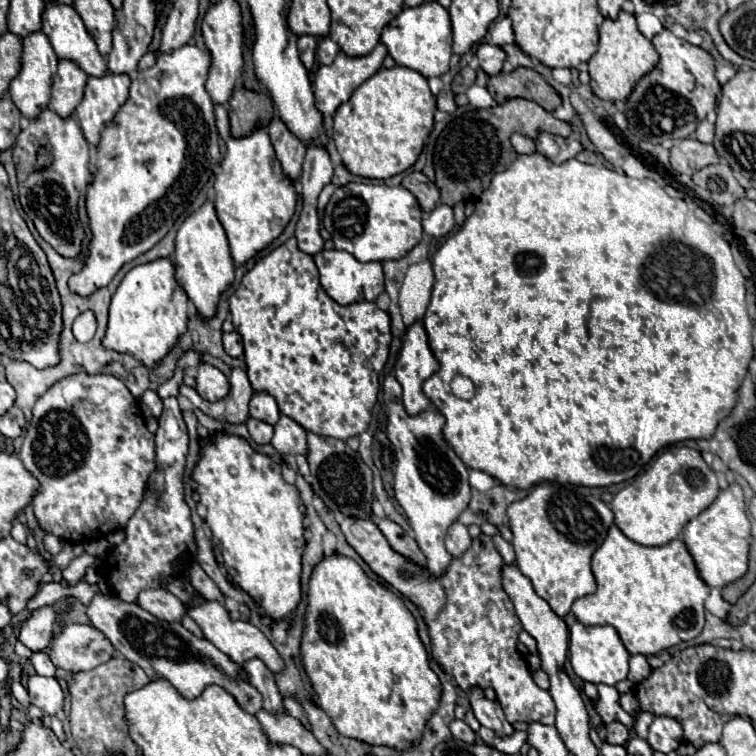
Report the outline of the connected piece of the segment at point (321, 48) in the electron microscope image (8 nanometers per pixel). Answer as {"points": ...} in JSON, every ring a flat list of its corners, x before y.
{"points":[[322,38,318,42,318,48,316,48,316,58,320,64,332,64,332,60,336,58,336,54,340,52,338,44,332,40,332,38]]}

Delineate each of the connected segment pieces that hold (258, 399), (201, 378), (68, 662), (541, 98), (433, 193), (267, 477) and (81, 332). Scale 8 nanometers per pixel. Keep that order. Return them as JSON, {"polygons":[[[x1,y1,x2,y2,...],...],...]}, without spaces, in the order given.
{"polygons":[[[262,392,262,394,252,396,252,400,250,400,250,416,274,426,278,422,278,418,280,418,280,410,278,410,276,400,272,396,268,396,266,392]],[[200,364,198,366,198,376,196,376,196,392,208,400,208,402,216,402,222,400,224,396,228,396,230,392,230,382,228,378,214,366,210,364]],[[66,624,60,632,52,632,50,644,40,650,48,654,52,664,64,672,86,672,114,656,106,636,88,624]],[[516,68,514,72,500,72,490,76,488,92,494,96,498,104,508,98,526,98,540,104,544,110,552,112,558,104,562,104,558,92,550,88,550,84,530,68]],[[422,172,406,174,402,178,402,186,416,196,416,200,424,212,430,212,440,200,440,192,438,192,436,184,432,184]],[[218,434,206,448,202,458,198,460,192,478,198,482,200,504,208,508,206,524,212,530,214,544,224,556,224,564,232,580,252,596,252,600,266,610,272,620,282,620,290,616,300,598,300,574,302,574,302,552,306,546,304,540,304,514,300,510,300,494,298,488,284,482,280,464,276,464,270,456,264,456,240,438,230,434]],[[86,310,74,320,74,336,78,342,88,342,96,332,96,316,94,312]]]}

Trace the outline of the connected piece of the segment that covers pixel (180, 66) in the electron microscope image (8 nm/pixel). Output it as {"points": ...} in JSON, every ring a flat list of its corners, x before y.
{"points":[[184,44,170,54,158,54,156,64,138,72,138,76,132,80,130,100,118,112,116,124,104,128,100,146,96,148,98,174,86,192,86,210,94,238,88,246,82,272,70,278,72,292,88,296,98,288,108,286,126,262,148,252,168,234,178,216,184,214,186,206,190,204,190,192,198,194,212,176,210,158,214,156,220,162,220,148,214,122,214,104,204,90,210,66,210,52,204,46]]}

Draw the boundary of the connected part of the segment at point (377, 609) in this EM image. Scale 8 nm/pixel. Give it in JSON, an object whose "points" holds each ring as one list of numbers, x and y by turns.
{"points":[[330,556,330,558,324,558,312,572,312,578,310,578,310,590,308,590,308,612,306,612,306,628,304,628,304,638,302,638,302,658,304,658,304,668,306,668,306,674,312,682,312,688,318,696,318,704,320,708,330,716,332,724,336,726,336,730,342,734,342,736,348,736,348,738,356,738,360,742,366,742,370,746,388,746,388,748,396,748,400,752,406,752,410,750,412,746,416,746,420,740,422,740,422,732,424,732,424,726,426,722,430,720,430,716,436,712,438,708,438,702,440,702,440,696,442,696,442,684,438,680,438,676,430,670,430,664,428,664,428,654,426,654,426,648,424,644,420,642,418,638,418,632,416,632,416,620,414,616,410,614,410,610,404,606,404,602,392,594,392,590,384,588,382,584,378,584,376,580,370,580,364,570,352,560,352,558,344,558,344,556]]}

